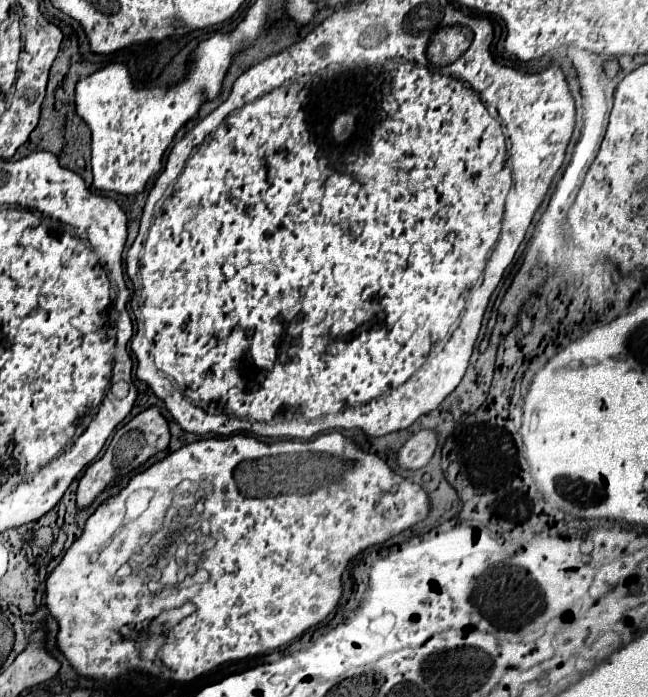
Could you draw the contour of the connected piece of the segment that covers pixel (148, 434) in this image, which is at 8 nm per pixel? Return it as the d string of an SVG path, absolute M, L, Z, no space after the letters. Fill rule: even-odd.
M151 407L151 409L143 411L143 413L139 413L137 417L133 417L125 427L121 427L121 429L113 435L113 439L111 439L109 449L105 451L105 455L103 455L97 463L93 463L93 465L87 467L85 475L83 475L81 481L79 481L79 489L77 489L77 509L79 509L79 511L87 509L87 507L99 497L99 493L103 493L103 491L115 487L115 485L121 481L121 477L125 477L125 475L129 475L131 471L139 469L139 467L141 467L147 459L151 459L155 453L167 449L169 437L171 437L171 435L169 435L169 425L167 425L167 421L161 417L161 413L159 413L157 407Z

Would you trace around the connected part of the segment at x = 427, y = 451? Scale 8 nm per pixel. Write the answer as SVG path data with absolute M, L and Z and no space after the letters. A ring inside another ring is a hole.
M419 431L411 435L395 453L395 461L401 469L421 469L429 463L437 447L435 431Z

